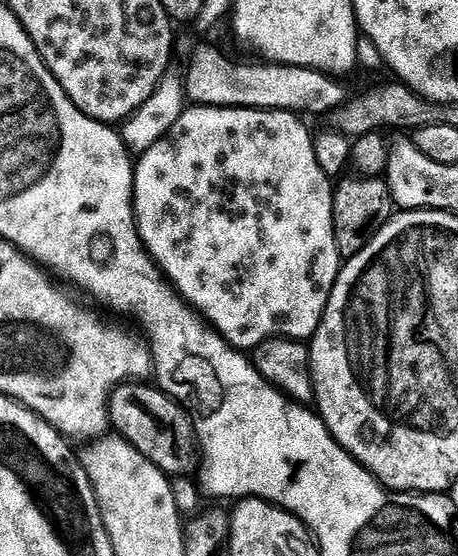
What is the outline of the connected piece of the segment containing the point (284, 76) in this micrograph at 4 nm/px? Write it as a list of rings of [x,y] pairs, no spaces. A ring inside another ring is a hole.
[[[201,45],[193,53],[193,62],[187,68],[185,91],[194,106],[210,105],[216,109],[278,109],[284,113],[332,114],[347,100],[344,80],[321,72],[304,69],[302,65],[236,65],[217,49]]]

